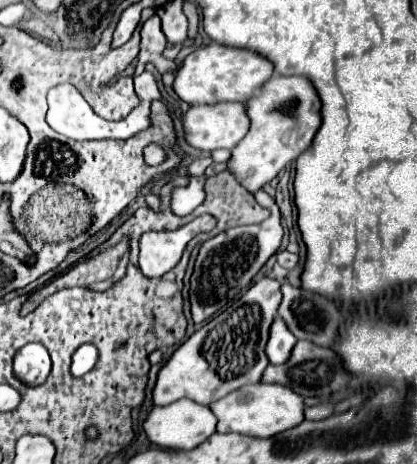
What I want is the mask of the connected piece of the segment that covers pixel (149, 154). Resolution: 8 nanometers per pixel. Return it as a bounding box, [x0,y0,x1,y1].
[144,143,166,166]

